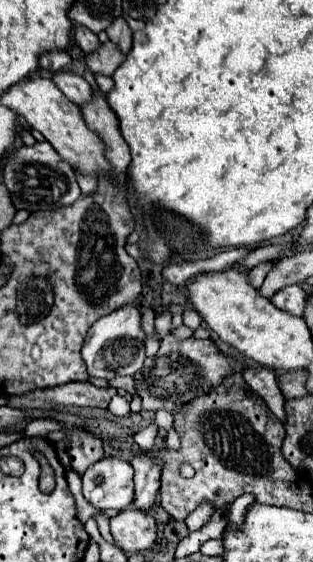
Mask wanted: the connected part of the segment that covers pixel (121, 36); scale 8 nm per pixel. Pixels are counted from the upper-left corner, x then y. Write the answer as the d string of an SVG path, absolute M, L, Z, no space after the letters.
M117 17L115 23L113 23L105 33L107 33L109 39L111 39L115 45L119 45L125 53L131 51L131 47L133 47L133 31L129 29L129 25L127 25L127 21L125 21L123 17Z

